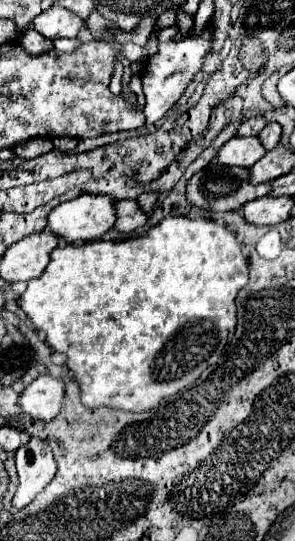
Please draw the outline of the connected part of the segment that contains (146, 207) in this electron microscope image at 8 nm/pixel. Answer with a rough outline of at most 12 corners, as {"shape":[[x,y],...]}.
{"shape":[[141,193],[137,197],[143,213],[151,213],[157,195],[155,193]]}

